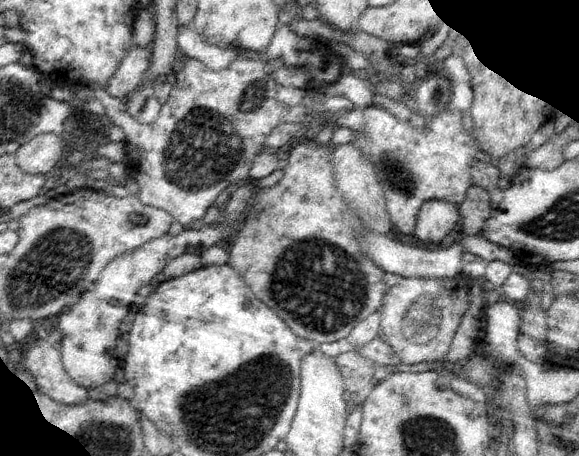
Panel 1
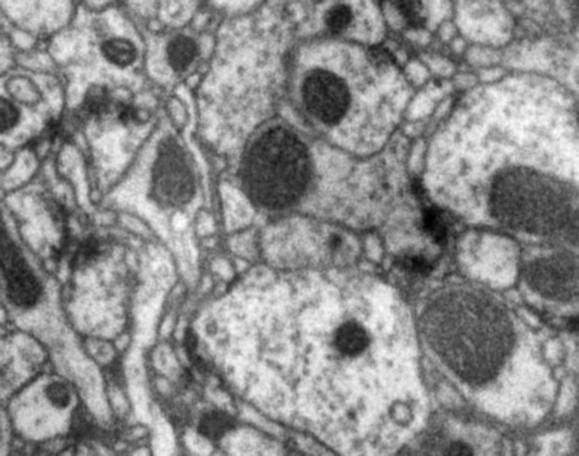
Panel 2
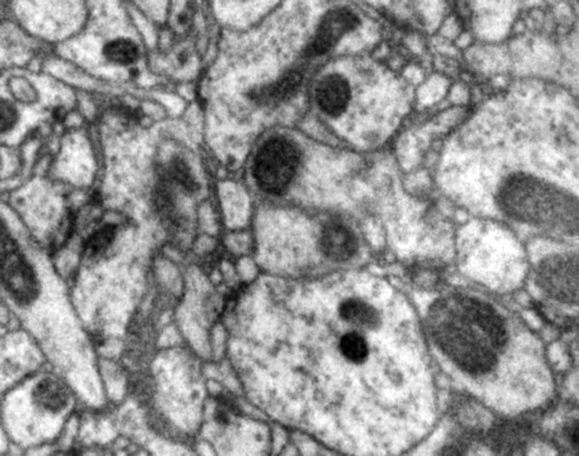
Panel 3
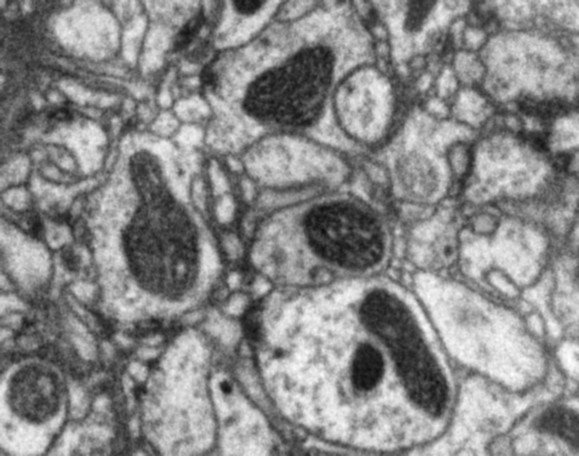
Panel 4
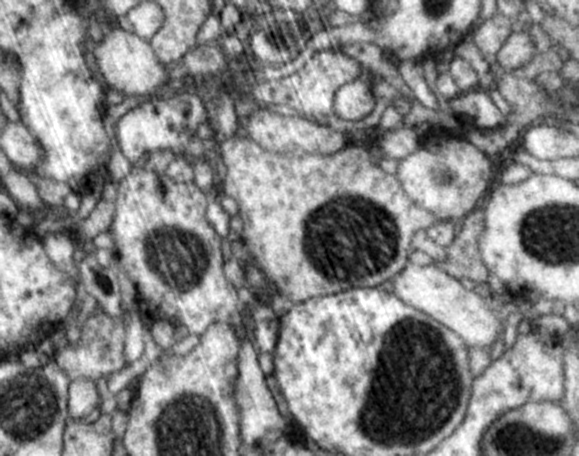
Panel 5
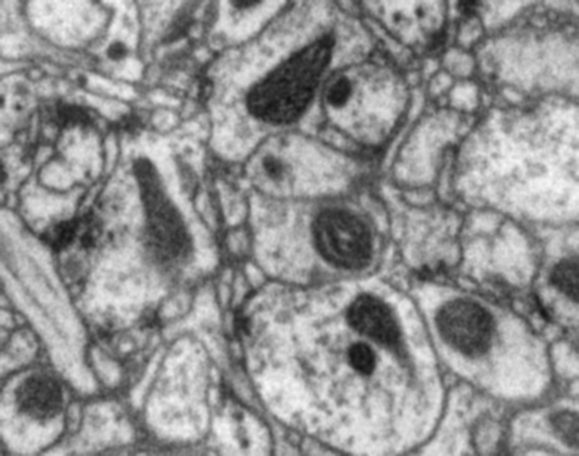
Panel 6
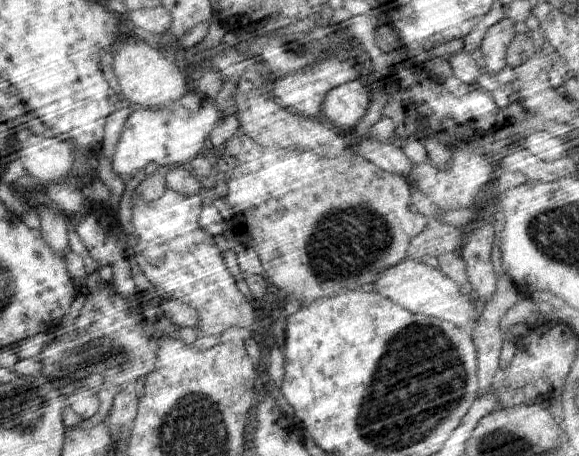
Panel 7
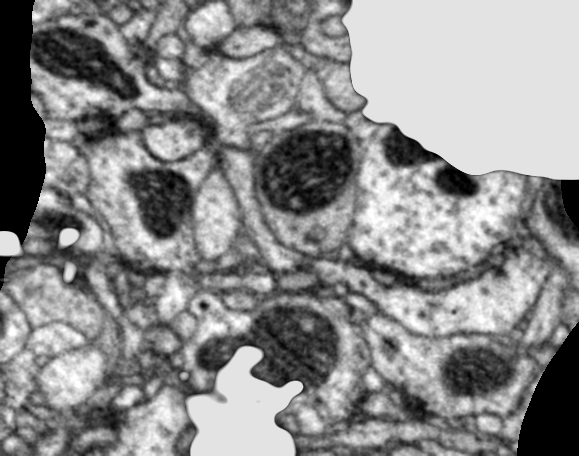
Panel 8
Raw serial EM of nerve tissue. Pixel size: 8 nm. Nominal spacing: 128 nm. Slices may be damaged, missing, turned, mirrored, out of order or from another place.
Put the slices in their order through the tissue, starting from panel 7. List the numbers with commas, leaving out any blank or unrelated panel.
7, 5, 1, 8, 4, 6, 3, 2

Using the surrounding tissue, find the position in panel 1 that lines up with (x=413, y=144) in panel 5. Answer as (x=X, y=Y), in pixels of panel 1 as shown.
(x=434, y=287)

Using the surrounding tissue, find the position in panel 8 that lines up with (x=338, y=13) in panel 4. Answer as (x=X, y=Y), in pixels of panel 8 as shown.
(x=88, y=150)

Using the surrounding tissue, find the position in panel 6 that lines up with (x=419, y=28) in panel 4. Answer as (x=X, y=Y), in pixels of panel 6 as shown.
(x=415, y=28)

